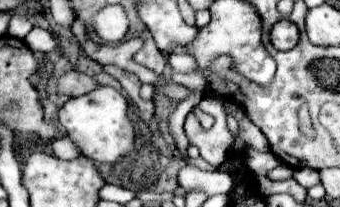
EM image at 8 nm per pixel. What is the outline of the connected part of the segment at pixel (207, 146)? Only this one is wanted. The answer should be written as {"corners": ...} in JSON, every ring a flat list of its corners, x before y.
{"corners":[[204,97,200,107,210,113,212,117,216,117,216,123,212,125,212,129,202,129,198,119,194,117,194,113,188,113,186,117,186,123,184,123,184,131,186,131,186,137,192,145,196,145,200,149,200,155,214,167,220,167,230,151,232,151,232,135,226,127,226,113,224,113,224,107,220,103,214,103,214,99,210,97]]}

